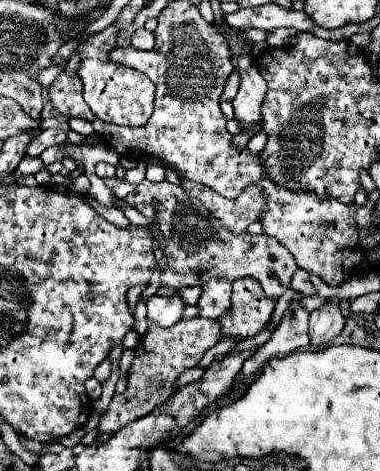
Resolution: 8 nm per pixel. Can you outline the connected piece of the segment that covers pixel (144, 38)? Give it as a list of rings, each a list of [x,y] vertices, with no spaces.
[[[139,29],[139,31],[135,31],[133,37],[131,37],[131,47],[133,47],[133,49],[145,51],[145,49],[153,49],[153,45],[155,45],[153,33],[149,33],[147,29]]]

